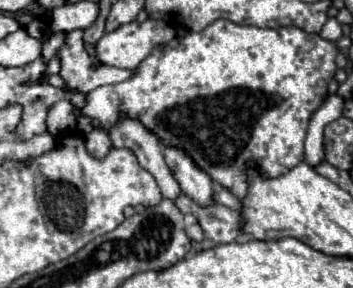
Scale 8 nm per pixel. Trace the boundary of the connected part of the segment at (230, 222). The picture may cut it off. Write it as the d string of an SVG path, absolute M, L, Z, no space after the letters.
M180 194L174 200L174 204L180 208L180 212L194 214L198 218L198 222L202 224L206 238L214 240L216 244L234 242L242 234L242 214L234 212L222 204L202 208L184 194Z

